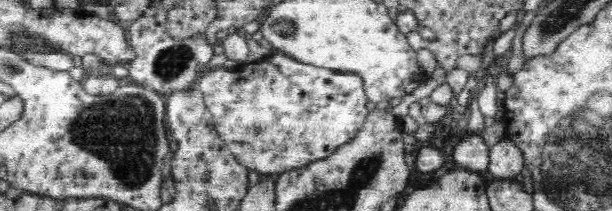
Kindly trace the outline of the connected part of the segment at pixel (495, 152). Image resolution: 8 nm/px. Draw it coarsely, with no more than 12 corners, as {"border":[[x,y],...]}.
{"border":[[506,134],[488,146],[488,171],[520,179],[522,150]]}

